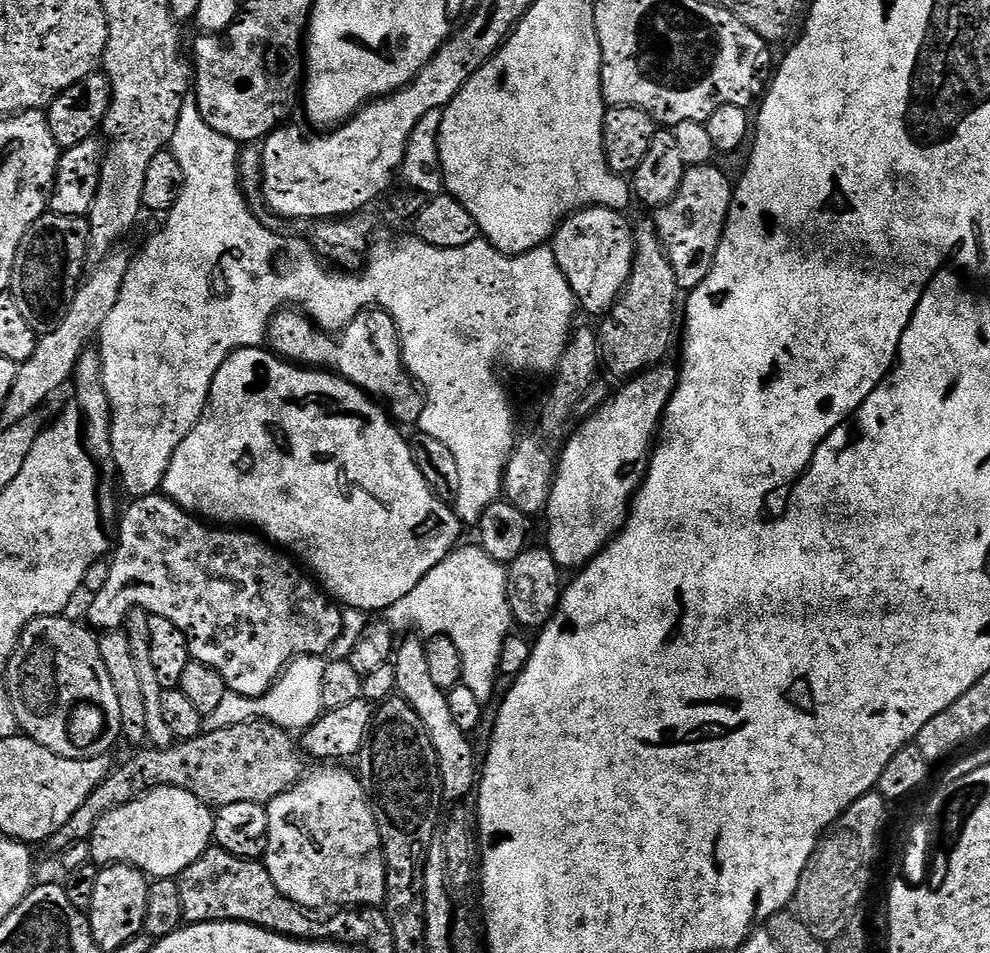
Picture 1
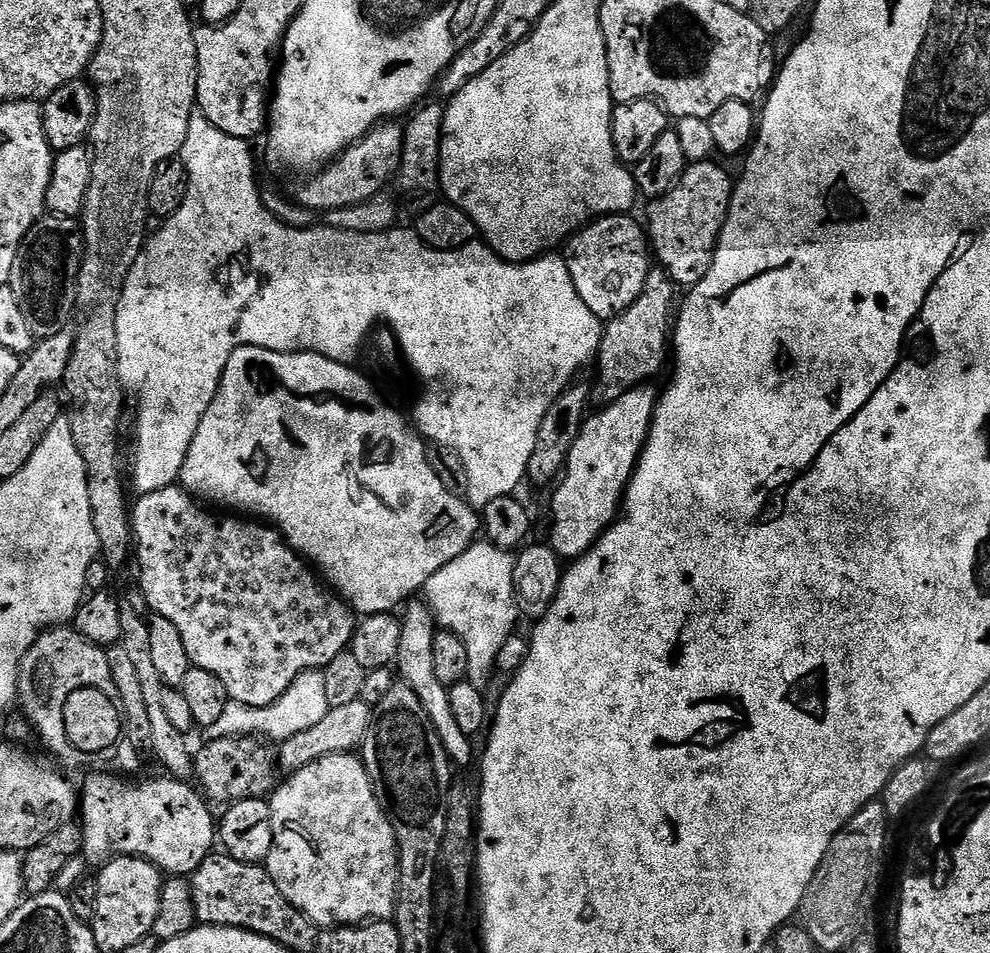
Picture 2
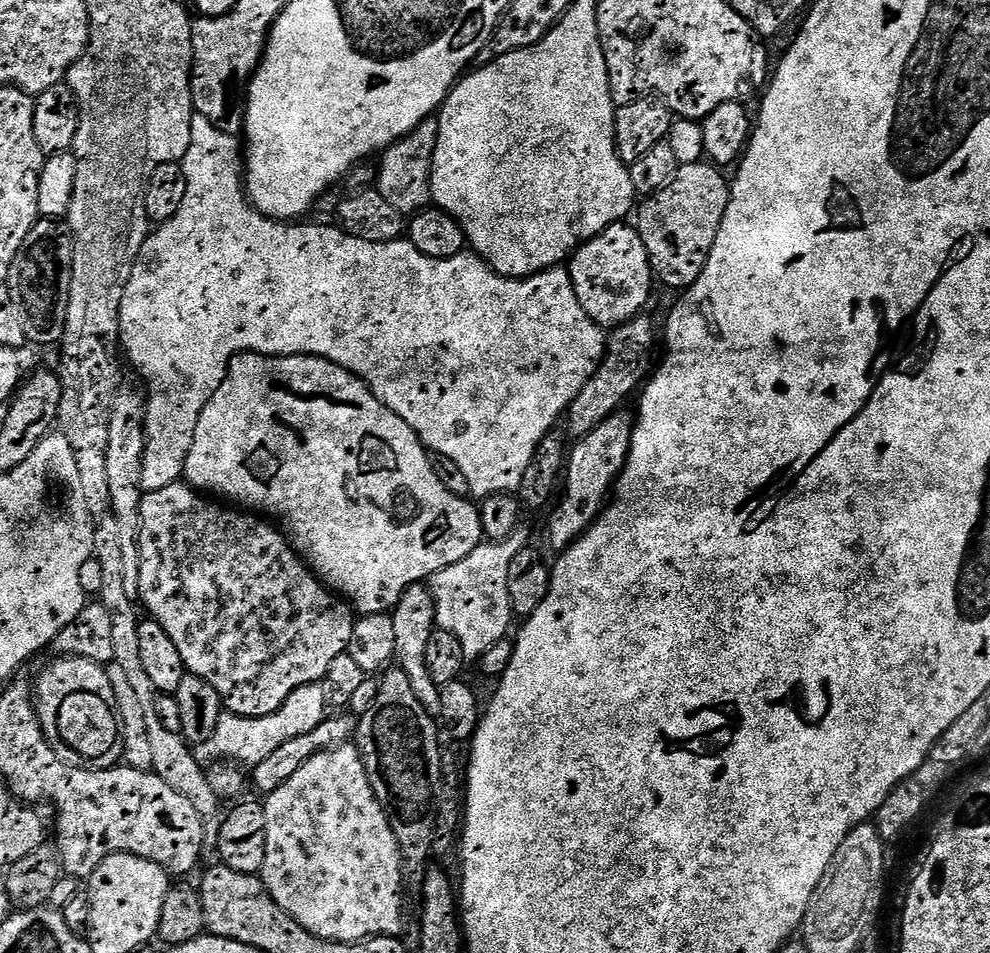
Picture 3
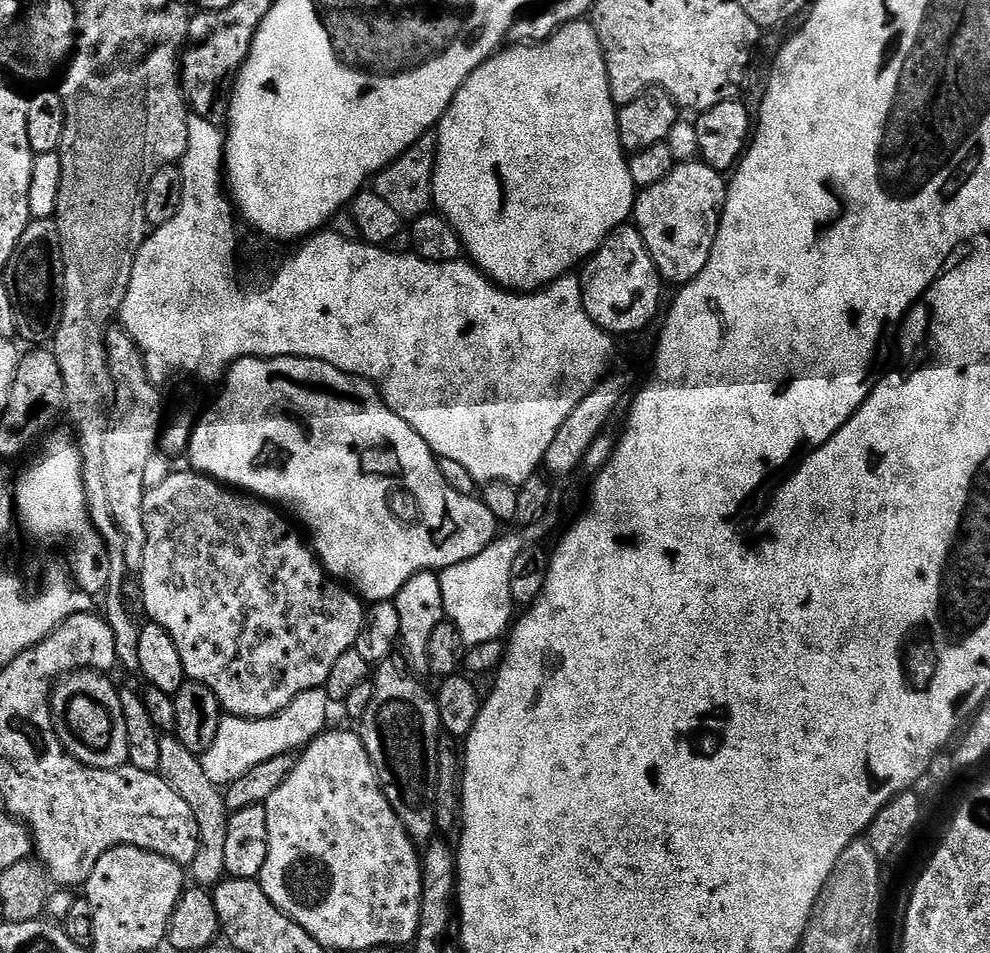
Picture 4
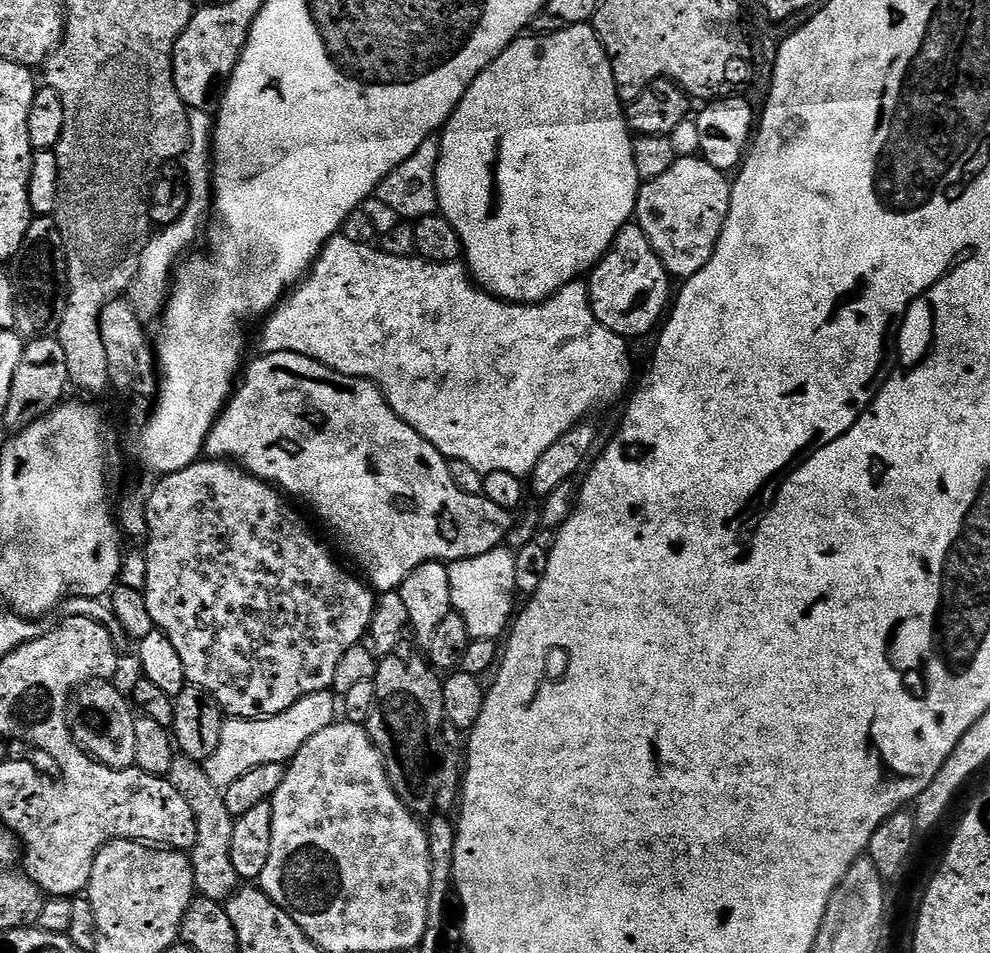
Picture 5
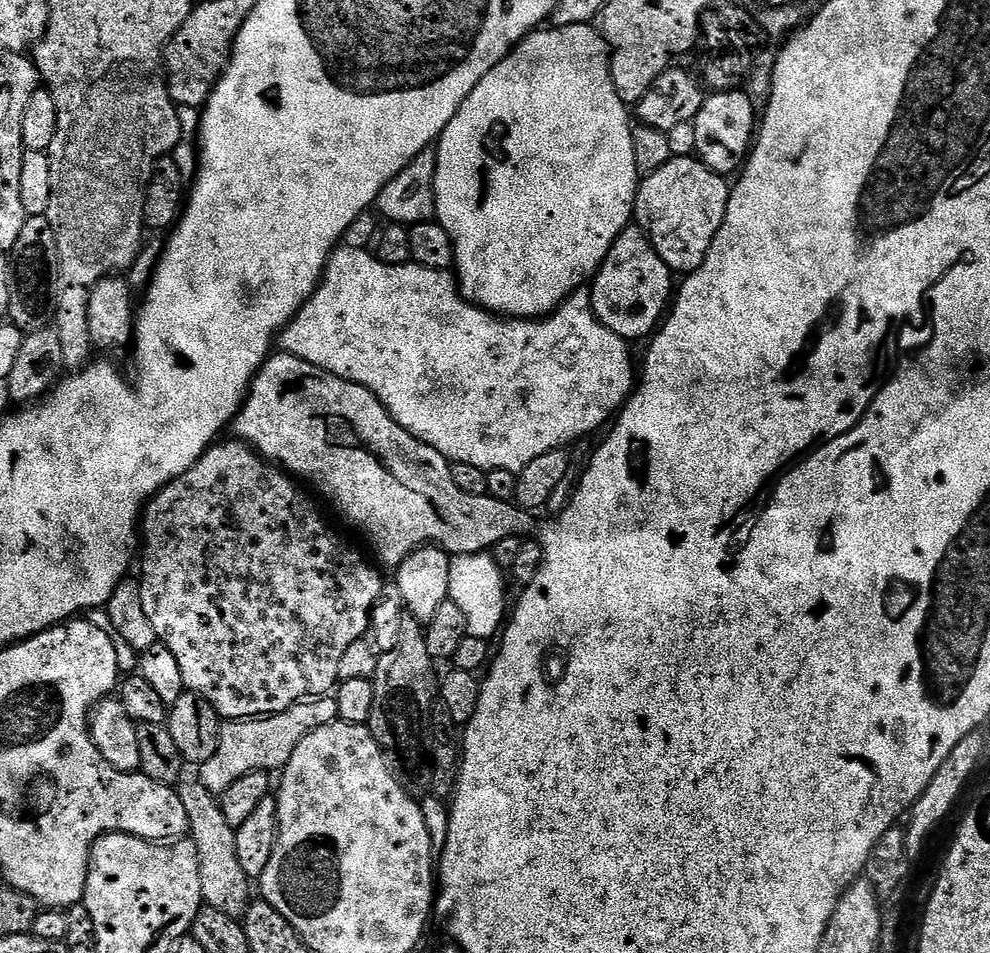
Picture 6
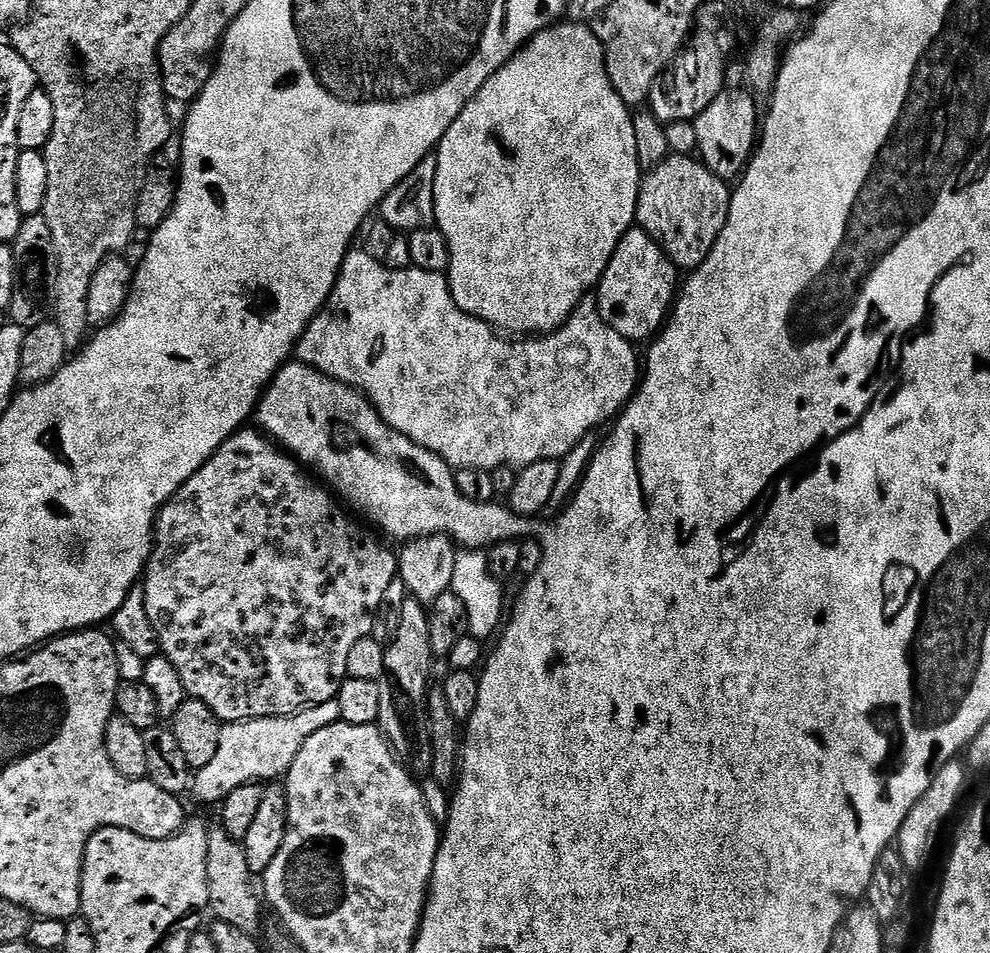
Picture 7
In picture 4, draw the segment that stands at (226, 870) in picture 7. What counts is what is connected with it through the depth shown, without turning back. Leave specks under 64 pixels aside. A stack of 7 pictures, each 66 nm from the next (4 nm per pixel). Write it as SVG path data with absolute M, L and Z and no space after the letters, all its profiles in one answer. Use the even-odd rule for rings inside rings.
M164 734L160 737L160 771L162 777L171 788L178 793L194 810L194 818L198 822L200 845L198 854L194 854L194 862L190 865L190 876L197 885L209 890L216 887L226 876L226 826L230 815L224 793L210 778L206 778L206 770L202 770L200 757L194 755L175 735Z

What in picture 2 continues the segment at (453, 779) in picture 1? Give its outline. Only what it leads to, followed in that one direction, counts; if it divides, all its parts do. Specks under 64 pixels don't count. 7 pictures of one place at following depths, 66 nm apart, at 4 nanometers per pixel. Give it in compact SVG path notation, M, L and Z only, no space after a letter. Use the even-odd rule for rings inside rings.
M420 598L409 599L403 612L404 616L402 615L400 620L398 654L394 661L399 679L407 684L410 690L414 690L414 694L418 694L418 702L426 710L428 721L431 722L436 737L442 742L449 761L455 767L457 764L458 767L464 768L472 760L473 741L466 734L462 734L462 730L454 722L454 714L450 711L448 688L442 682L438 682L437 676L434 675L434 638L438 631L436 617L427 603Z

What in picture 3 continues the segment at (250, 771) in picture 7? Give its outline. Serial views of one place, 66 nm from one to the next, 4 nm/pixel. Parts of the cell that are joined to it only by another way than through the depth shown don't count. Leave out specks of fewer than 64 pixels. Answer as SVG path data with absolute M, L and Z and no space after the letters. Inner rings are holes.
M314 684L294 690L294 694L286 698L286 702L277 712L266 714L262 718L246 718L225 711L218 718L218 726L206 745L209 761L216 762L221 758L227 758L244 766L257 764L262 762L262 758L267 758L273 750L278 750L282 742L298 738L298 734L310 734L310 730L318 727L324 719L326 719L324 689Z

